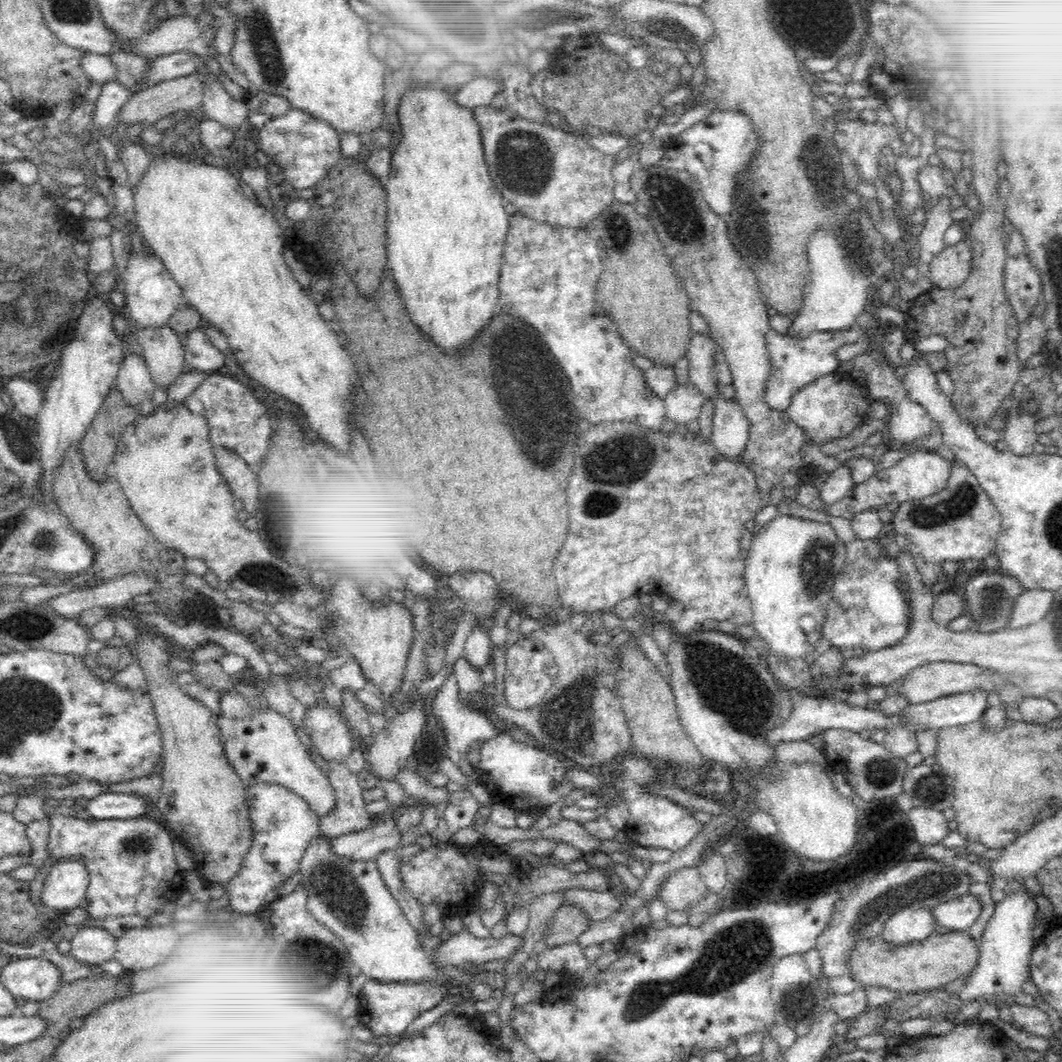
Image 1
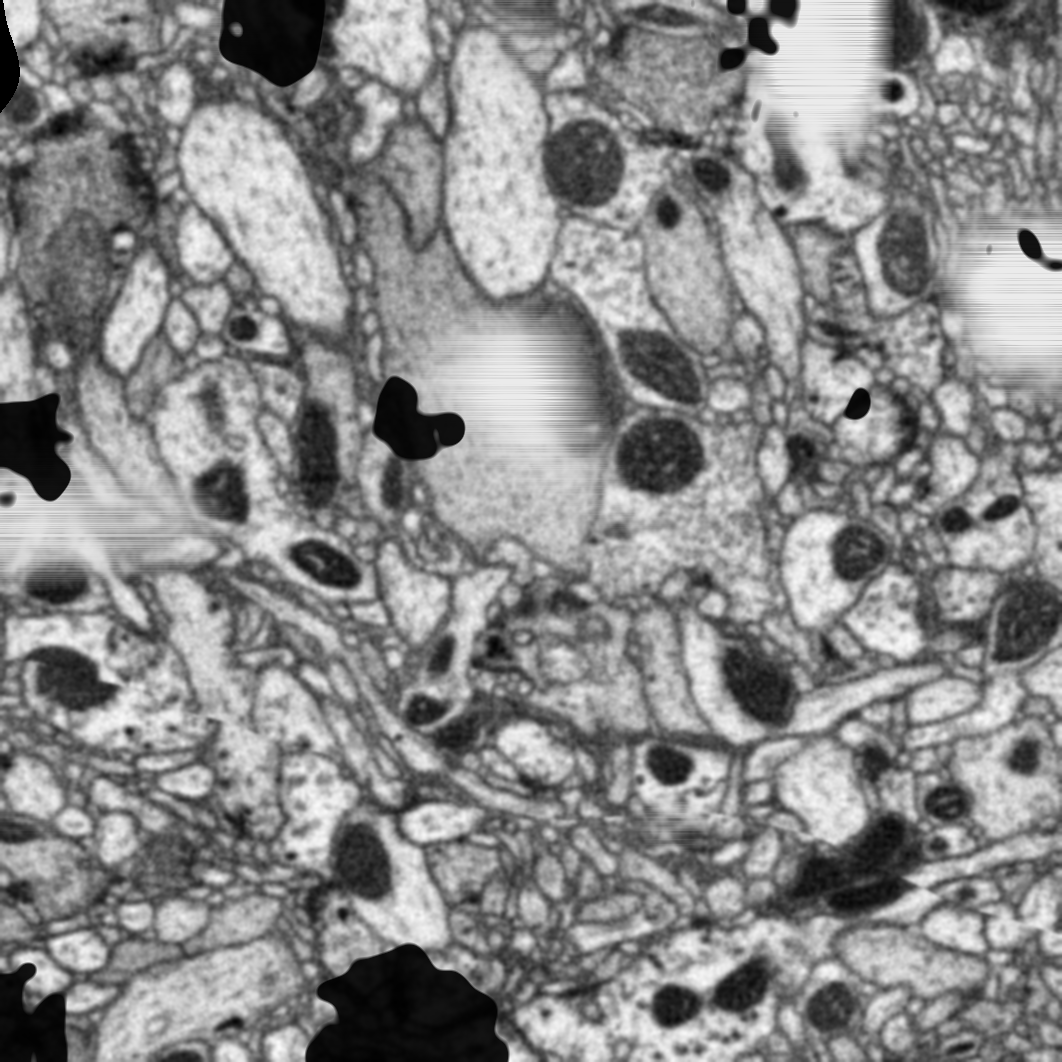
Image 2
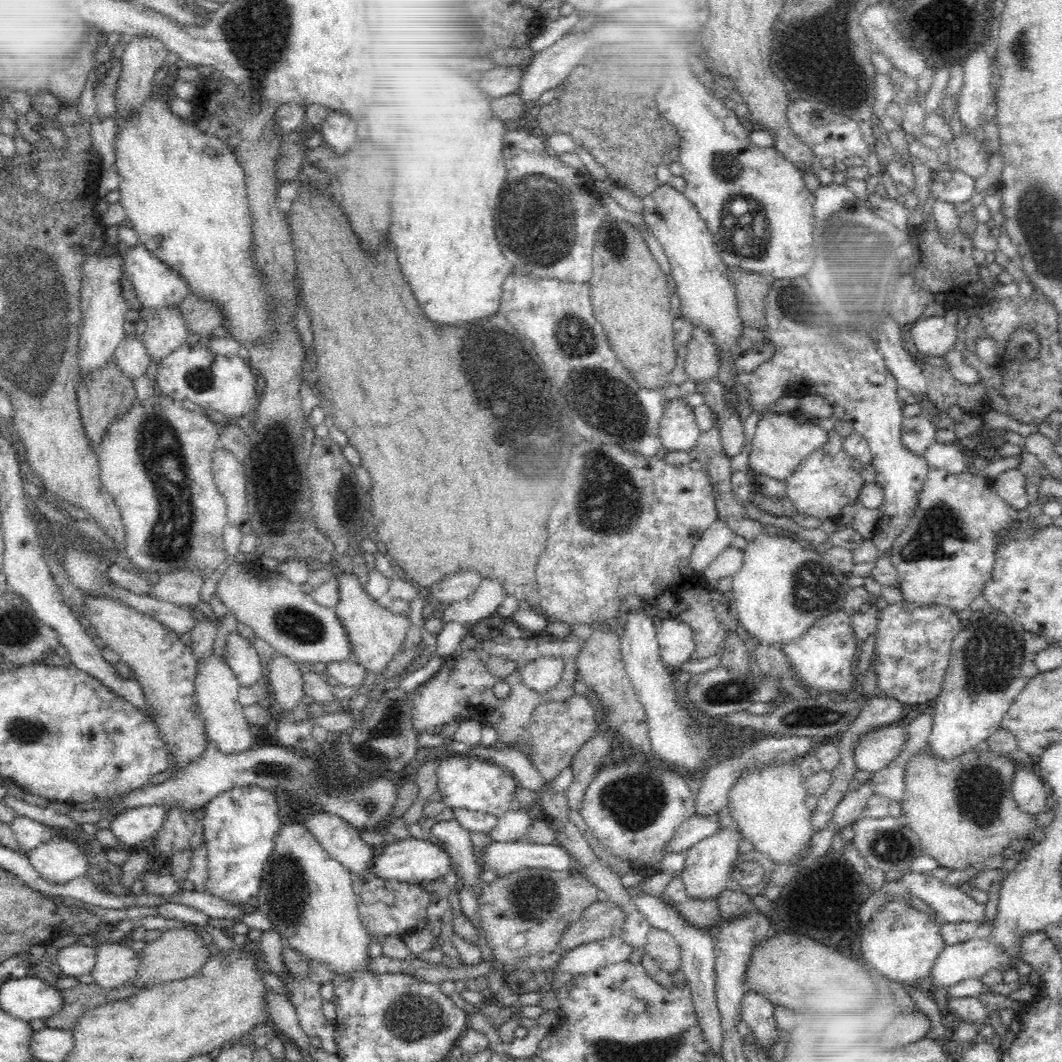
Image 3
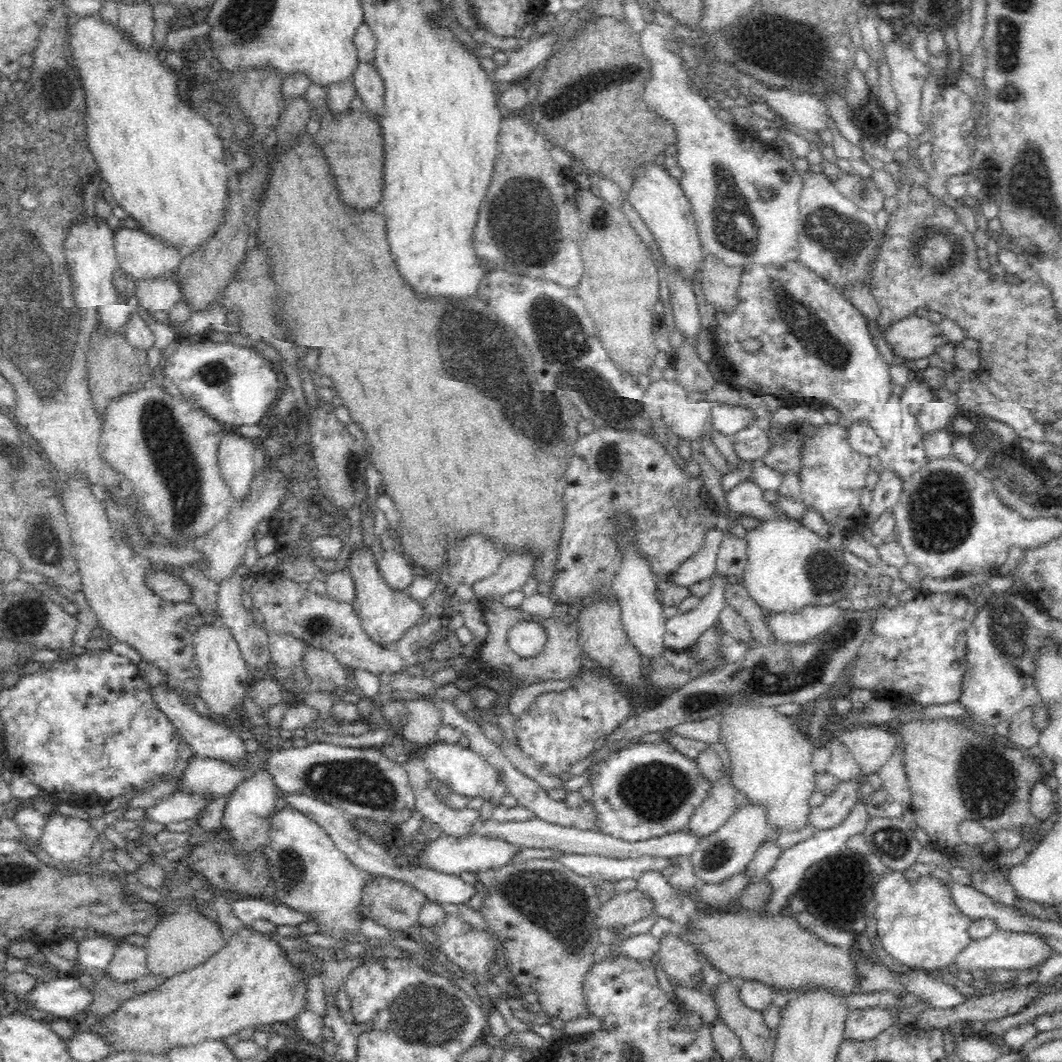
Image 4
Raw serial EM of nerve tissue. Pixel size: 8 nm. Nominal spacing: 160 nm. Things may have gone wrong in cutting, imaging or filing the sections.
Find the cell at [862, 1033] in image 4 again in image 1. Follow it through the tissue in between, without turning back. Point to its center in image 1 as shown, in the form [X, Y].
[806, 1051]

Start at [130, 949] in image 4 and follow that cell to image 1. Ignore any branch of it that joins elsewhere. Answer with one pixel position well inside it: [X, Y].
[148, 946]

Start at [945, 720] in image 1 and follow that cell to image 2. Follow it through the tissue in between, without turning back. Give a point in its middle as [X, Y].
[1024, 624]

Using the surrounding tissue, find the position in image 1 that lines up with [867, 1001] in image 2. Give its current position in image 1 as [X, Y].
[832, 983]

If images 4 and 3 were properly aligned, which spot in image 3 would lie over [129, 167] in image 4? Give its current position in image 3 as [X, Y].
[140, 168]

